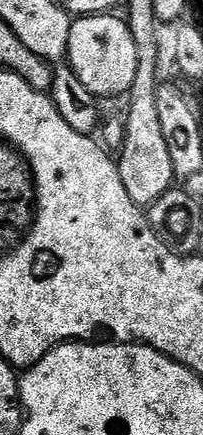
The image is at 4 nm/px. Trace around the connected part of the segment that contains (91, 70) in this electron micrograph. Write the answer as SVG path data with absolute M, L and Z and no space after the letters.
M79 16L71 20L65 60L80 83L97 99L129 94L136 79L136 39L132 39L125 20L114 16Z

